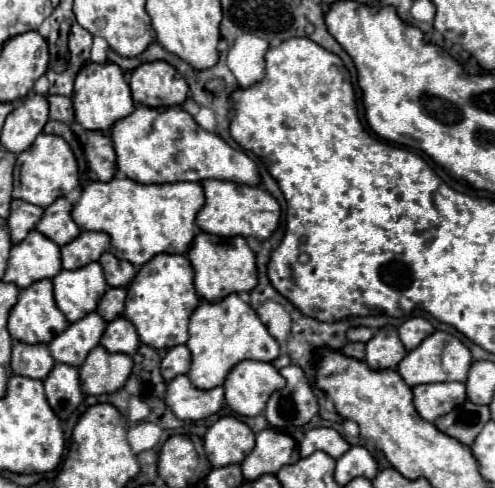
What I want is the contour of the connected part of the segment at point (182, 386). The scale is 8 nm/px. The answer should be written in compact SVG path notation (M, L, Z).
M178 375L168 383L166 389L166 405L178 419L206 419L222 407L224 389L214 387L212 391L200 391L192 387L186 375Z

